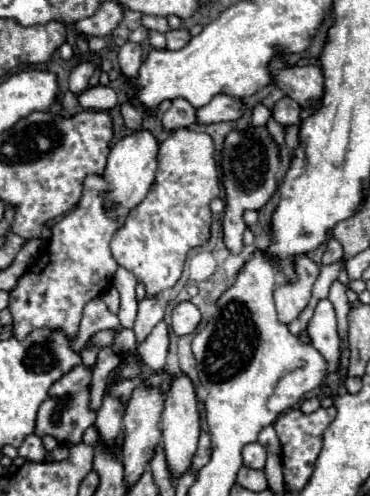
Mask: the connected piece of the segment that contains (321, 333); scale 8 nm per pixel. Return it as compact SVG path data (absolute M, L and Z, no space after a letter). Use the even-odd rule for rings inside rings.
M320 300L316 310L308 322L308 334L312 338L312 346L324 356L328 362L328 372L336 372L336 362L340 358L340 340L336 332L336 312L330 300Z

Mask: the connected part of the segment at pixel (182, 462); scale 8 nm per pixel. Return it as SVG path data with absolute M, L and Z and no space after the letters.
M178 374L174 376L174 384L170 384L170 392L166 392L166 408L162 412L162 442L170 474L174 478L180 478L190 468L190 460L198 444L198 434L200 434L200 414L194 384L186 374Z

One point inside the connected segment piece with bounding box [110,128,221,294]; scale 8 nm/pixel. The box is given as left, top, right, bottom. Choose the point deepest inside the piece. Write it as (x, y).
(153, 244)

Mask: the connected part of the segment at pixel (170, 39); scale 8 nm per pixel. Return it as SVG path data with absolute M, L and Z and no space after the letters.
M168 30L164 36L166 36L166 48L168 50L180 50L190 40L188 30Z

